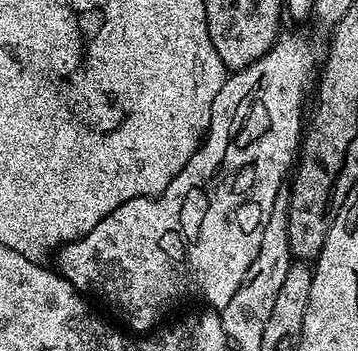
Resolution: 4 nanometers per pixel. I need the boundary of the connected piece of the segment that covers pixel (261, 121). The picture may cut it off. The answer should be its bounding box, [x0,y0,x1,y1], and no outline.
[55,29,312,333]

